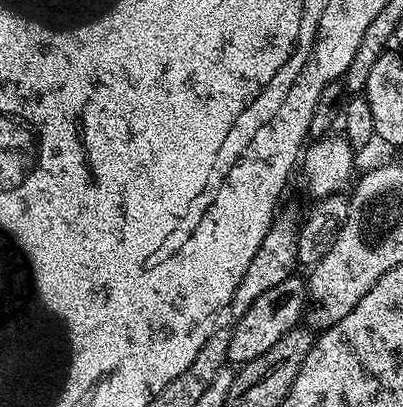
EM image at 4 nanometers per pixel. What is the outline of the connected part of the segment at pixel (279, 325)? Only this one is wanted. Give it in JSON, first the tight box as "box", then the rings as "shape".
{"box":[228,275,308,367],"shape":[[[293,275],[278,283],[278,287],[270,287],[254,303],[250,303],[250,311],[242,315],[236,324],[232,326],[230,335],[230,349],[228,351],[229,362],[233,366],[239,367],[258,359],[258,355],[266,355],[282,335],[286,335],[291,329],[297,328],[301,324],[306,313],[308,304],[308,287],[303,276]]]}

